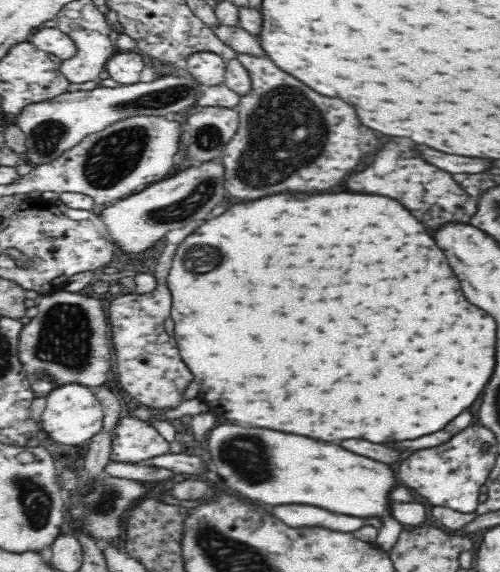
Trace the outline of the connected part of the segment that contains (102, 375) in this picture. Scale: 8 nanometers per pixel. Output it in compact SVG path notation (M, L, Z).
M59 290L40 296L36 306L38 314L22 326L18 342L18 357L34 396L45 398L51 390L63 384L77 383L95 388L107 382L107 372L112 370L111 352L109 352L110 326L101 300L77 292Z

